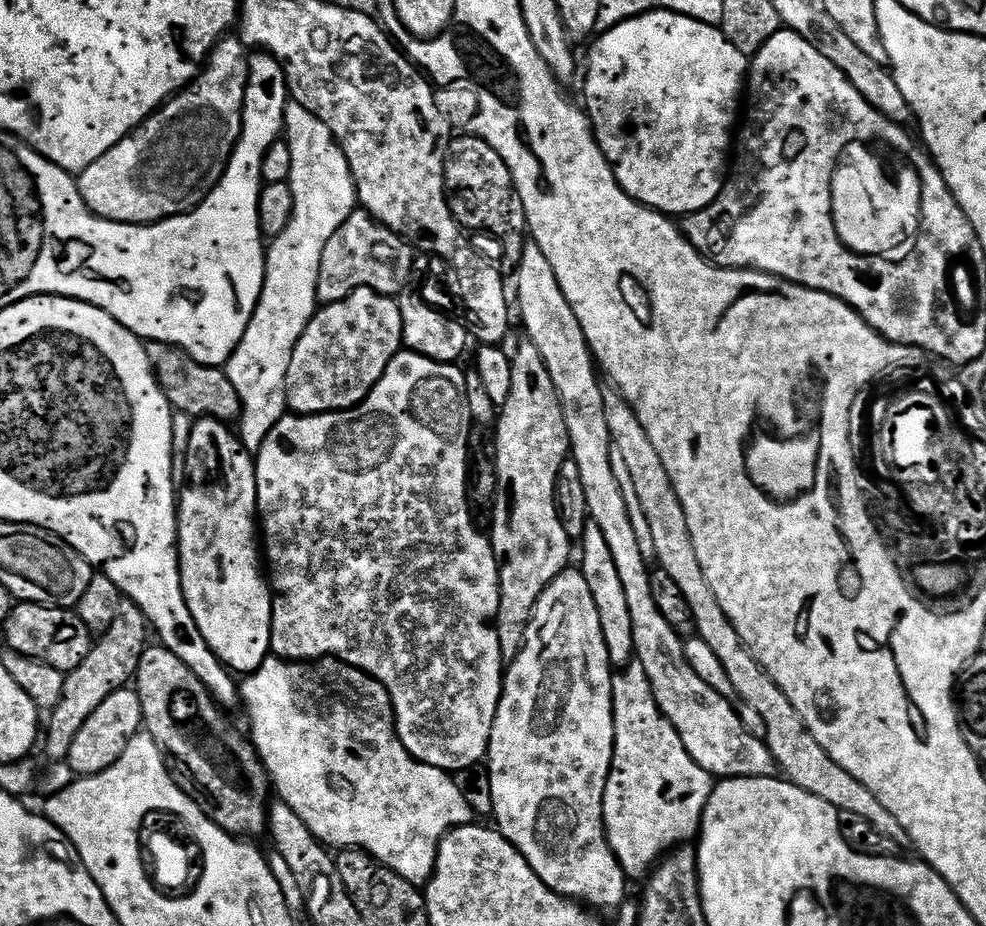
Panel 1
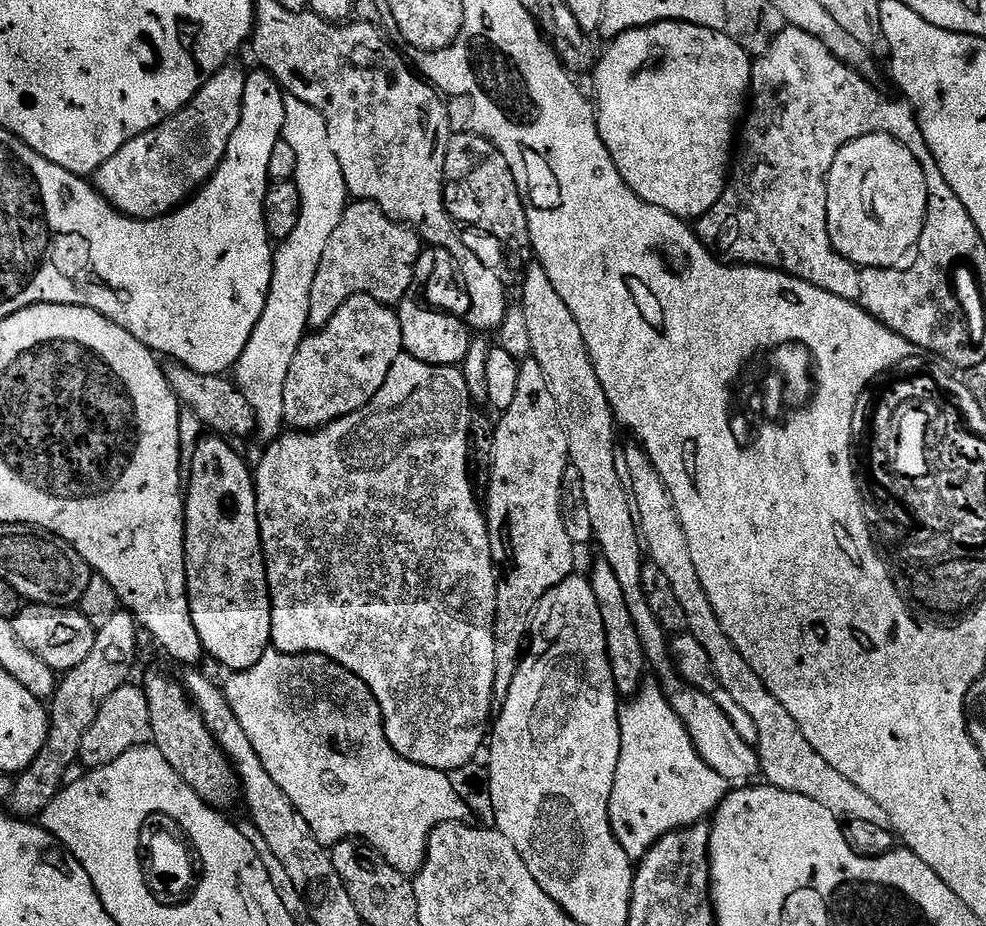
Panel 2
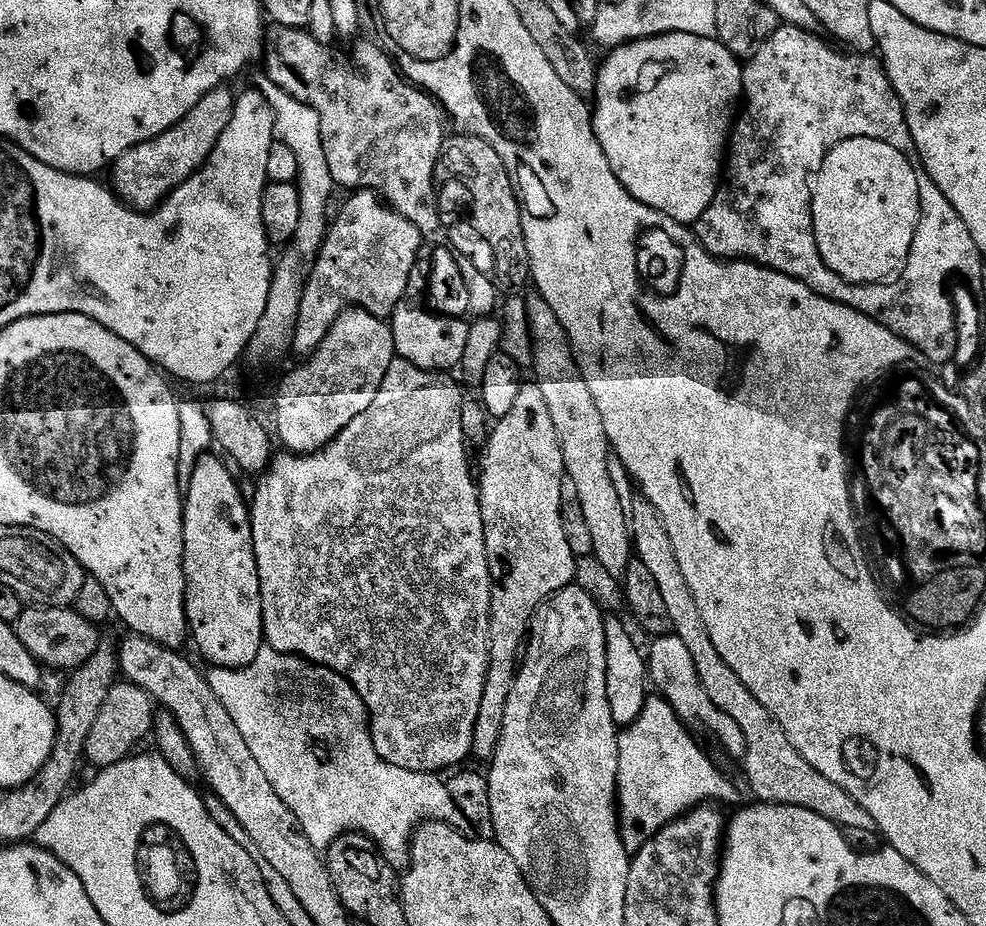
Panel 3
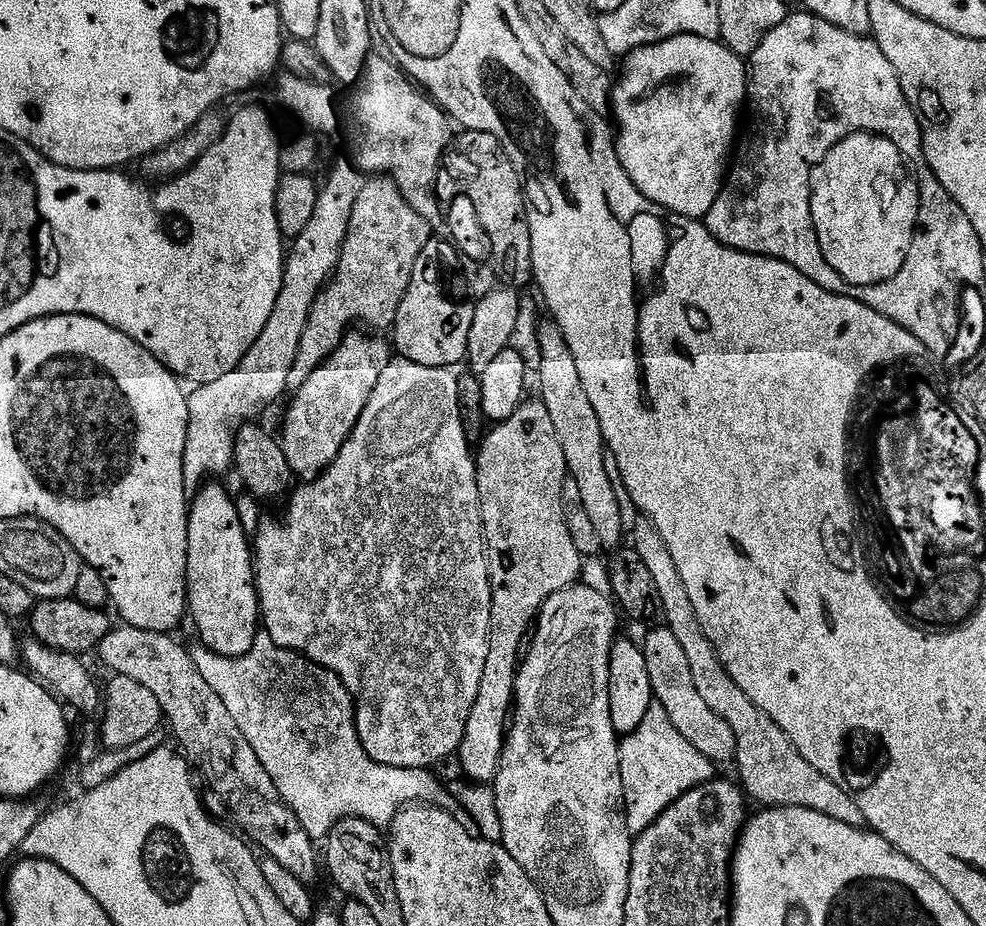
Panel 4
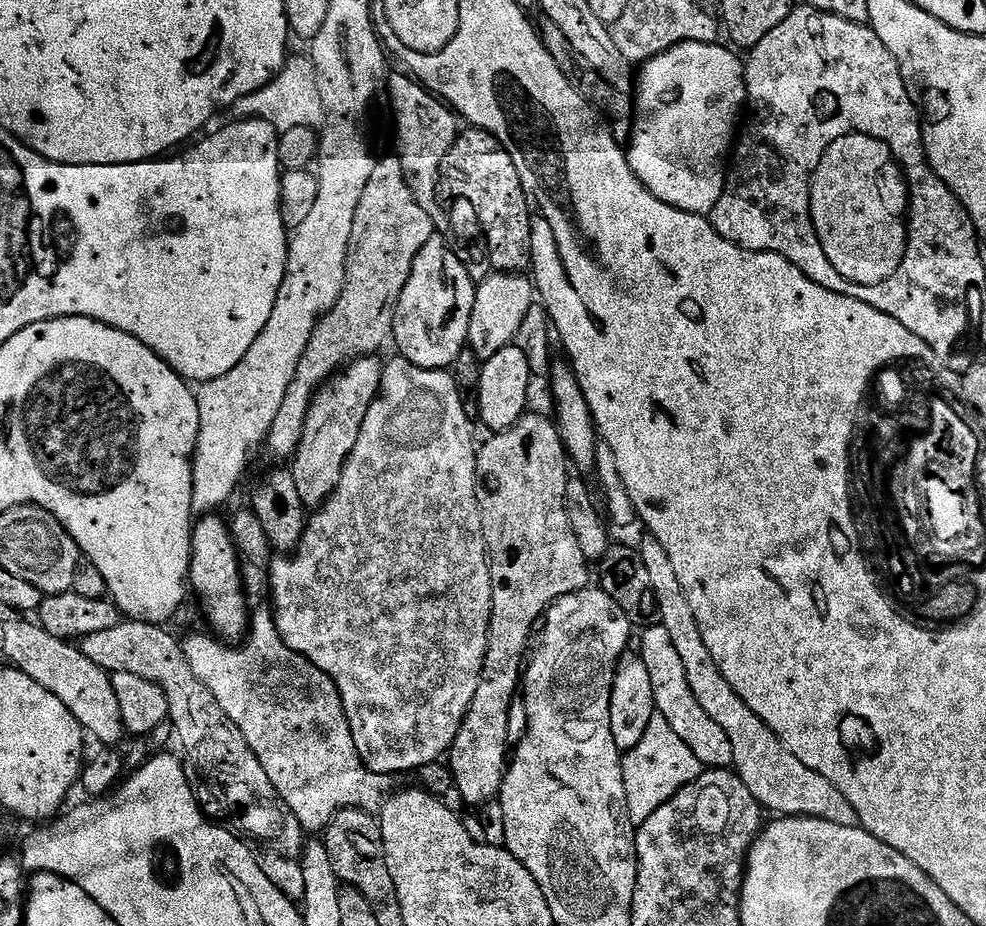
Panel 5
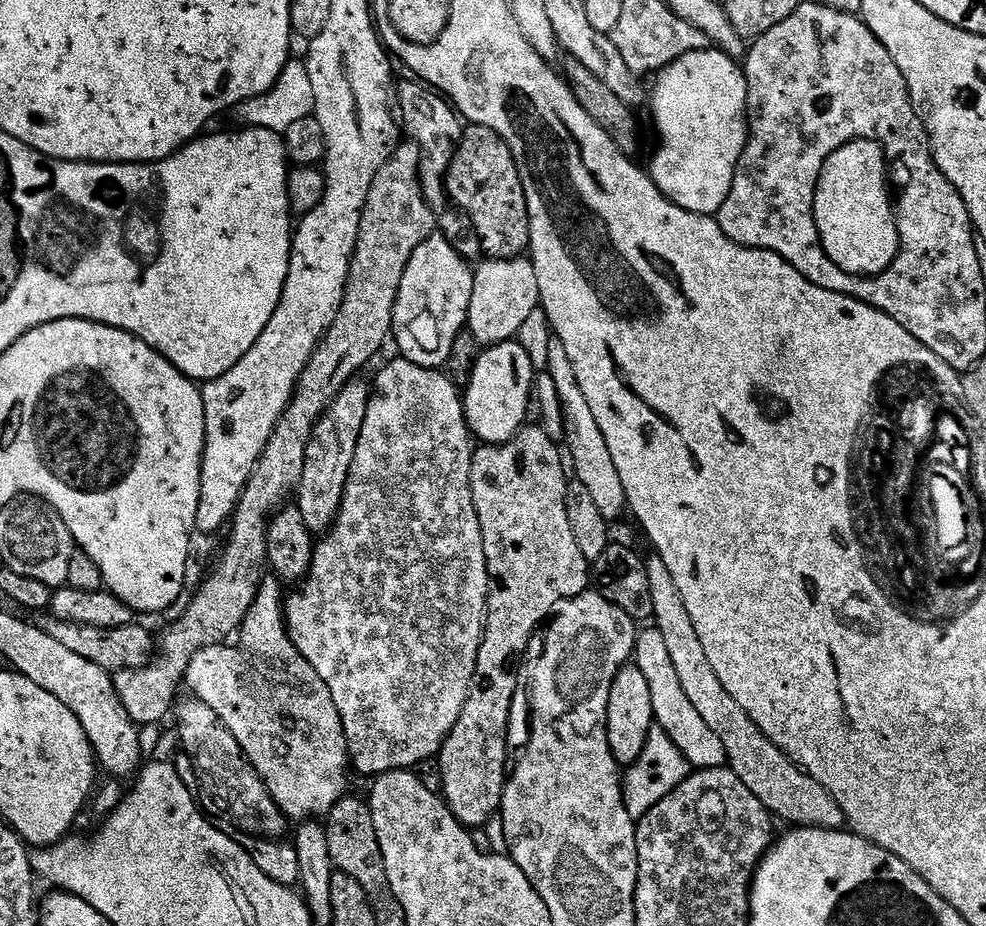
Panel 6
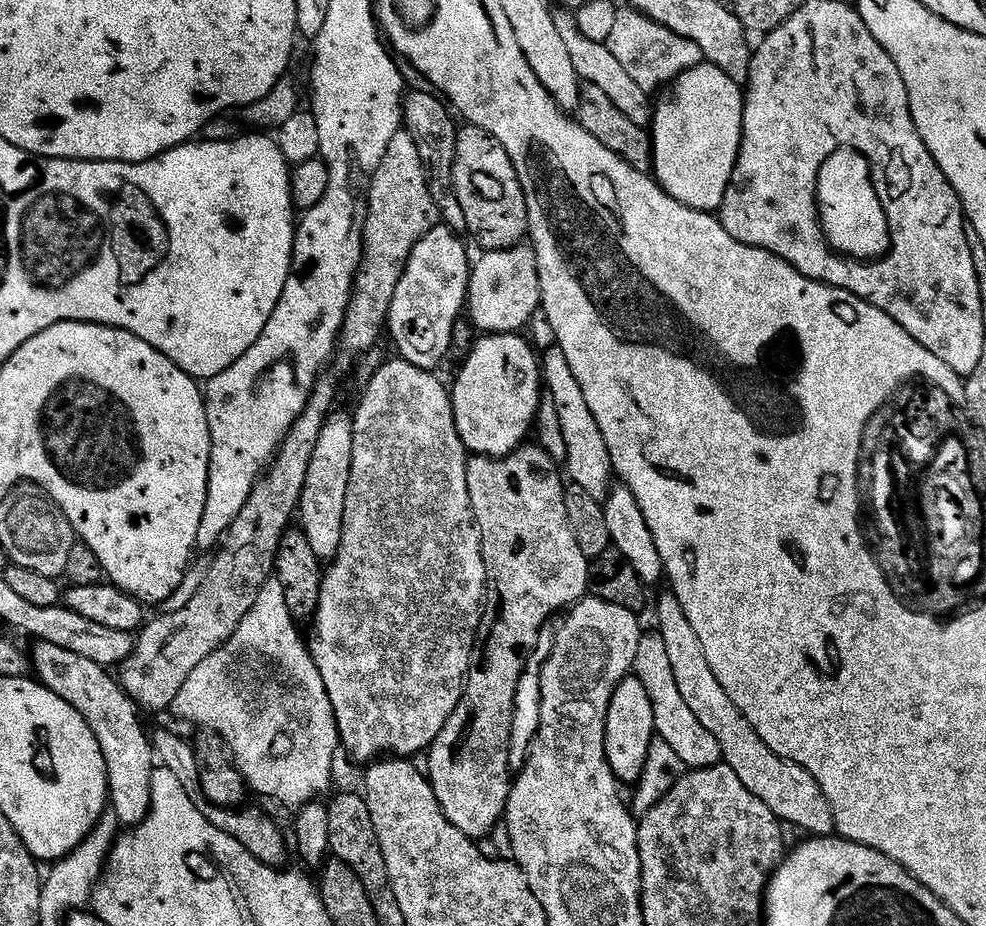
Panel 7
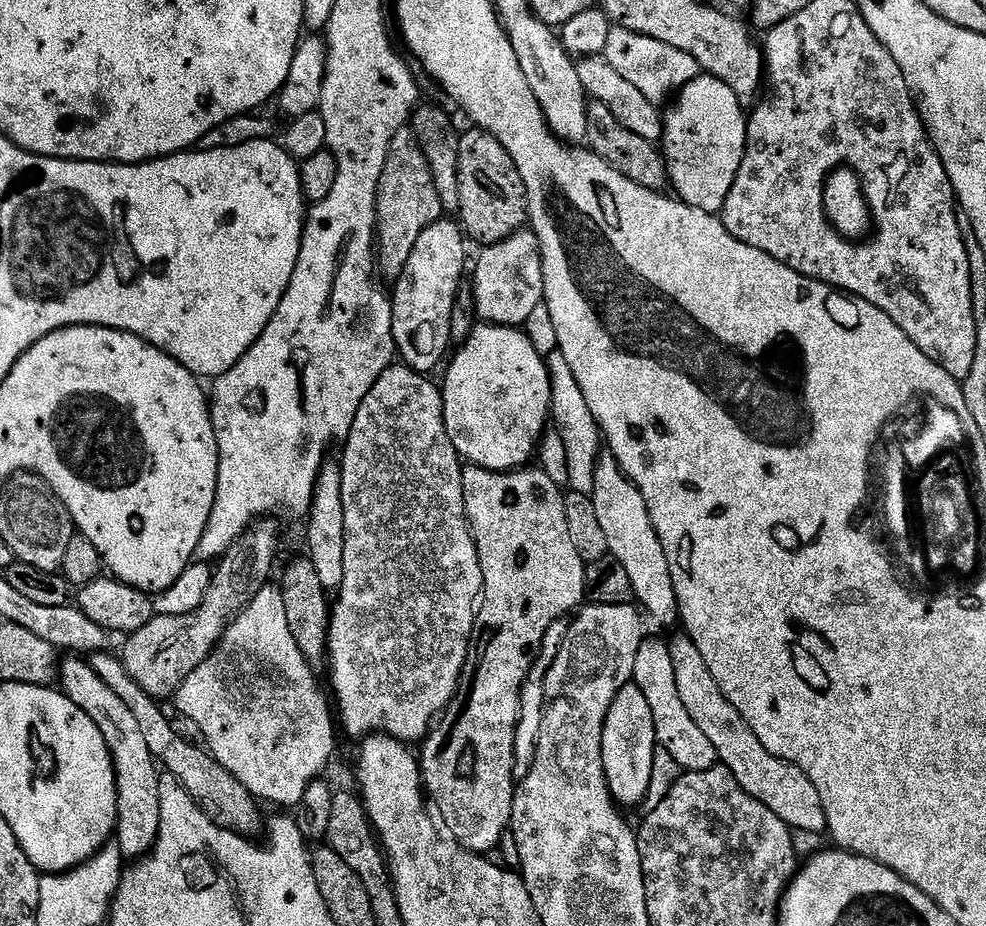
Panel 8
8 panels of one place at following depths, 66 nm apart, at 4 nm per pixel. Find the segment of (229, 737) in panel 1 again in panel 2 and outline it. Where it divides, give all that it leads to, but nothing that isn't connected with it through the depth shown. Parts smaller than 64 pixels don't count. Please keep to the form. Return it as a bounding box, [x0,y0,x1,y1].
[142,672,242,810]

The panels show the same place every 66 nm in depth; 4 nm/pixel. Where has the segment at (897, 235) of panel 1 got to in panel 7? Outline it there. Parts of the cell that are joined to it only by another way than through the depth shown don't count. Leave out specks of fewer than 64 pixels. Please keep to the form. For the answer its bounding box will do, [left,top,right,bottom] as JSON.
[816,148,891,260]

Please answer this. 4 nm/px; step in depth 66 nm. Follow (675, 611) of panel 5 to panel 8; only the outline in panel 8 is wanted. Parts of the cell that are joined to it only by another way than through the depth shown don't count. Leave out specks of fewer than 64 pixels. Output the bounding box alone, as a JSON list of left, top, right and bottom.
[668,635,827,833]

